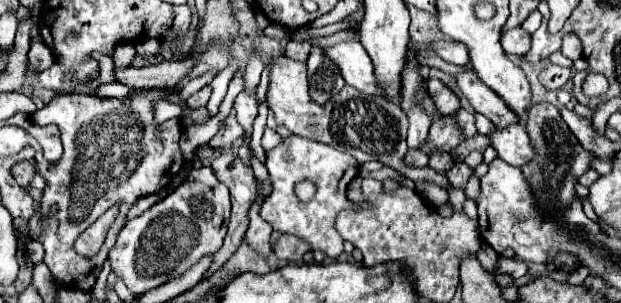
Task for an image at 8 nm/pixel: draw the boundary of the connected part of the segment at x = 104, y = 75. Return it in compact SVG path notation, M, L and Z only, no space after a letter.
M93 52L91 57L99 62L100 69L98 75L93 79L87 80L84 85L89 88L97 88L102 84L114 82L115 78L113 74L113 59L110 56L99 54L99 52Z

